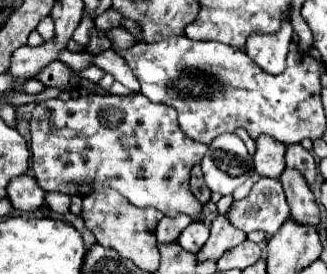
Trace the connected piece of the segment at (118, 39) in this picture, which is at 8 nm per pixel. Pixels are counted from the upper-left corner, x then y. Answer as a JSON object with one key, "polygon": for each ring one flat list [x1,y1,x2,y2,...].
{"polygon":[[120,27,107,31,106,36,111,41,113,48,126,49,138,41,136,37]]}

